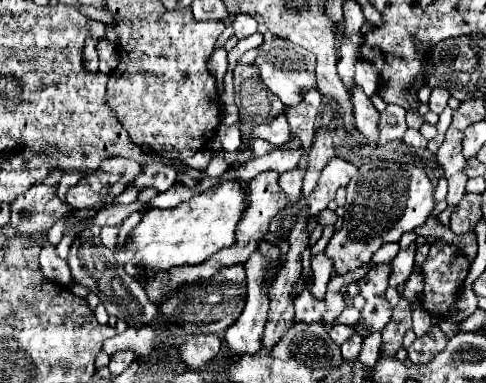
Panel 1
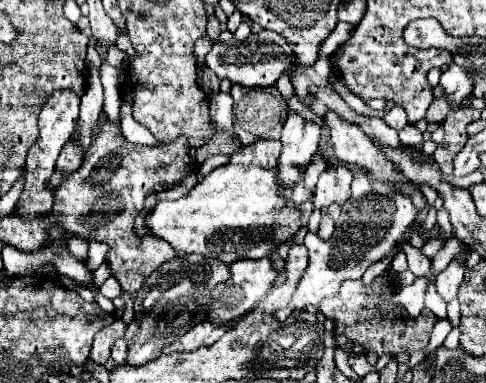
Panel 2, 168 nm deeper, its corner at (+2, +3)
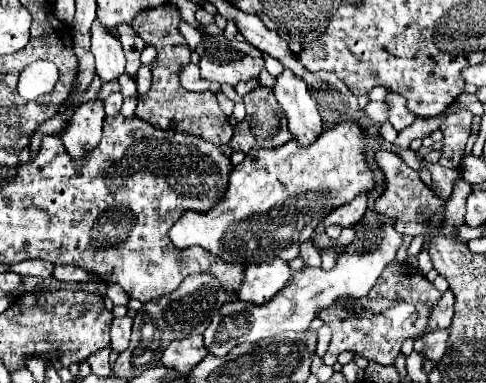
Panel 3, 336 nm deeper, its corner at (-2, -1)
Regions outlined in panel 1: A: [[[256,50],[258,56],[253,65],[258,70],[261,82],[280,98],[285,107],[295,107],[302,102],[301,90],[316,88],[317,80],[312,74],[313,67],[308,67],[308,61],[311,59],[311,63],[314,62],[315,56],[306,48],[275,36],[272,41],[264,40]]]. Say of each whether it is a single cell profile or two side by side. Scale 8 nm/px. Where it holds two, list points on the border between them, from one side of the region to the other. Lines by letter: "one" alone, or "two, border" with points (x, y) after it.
A: one

